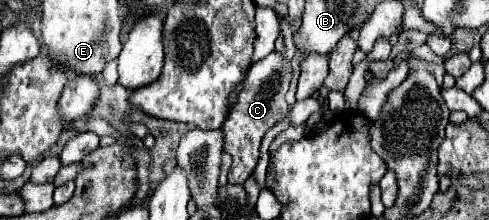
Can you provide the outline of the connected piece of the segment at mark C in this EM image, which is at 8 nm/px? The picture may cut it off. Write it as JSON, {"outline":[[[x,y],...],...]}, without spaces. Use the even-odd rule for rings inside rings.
{"outline":[[[269,53],[265,59],[253,63],[247,73],[245,87],[237,97],[235,107],[231,109],[229,117],[223,123],[225,131],[225,147],[223,151],[233,155],[233,165],[229,169],[229,183],[243,183],[259,161],[259,145],[265,133],[285,117],[287,103],[285,91],[291,83],[291,65],[283,53]]]}

